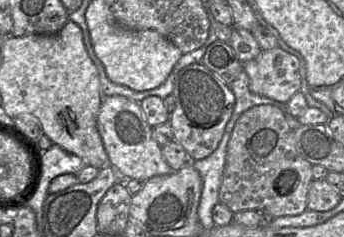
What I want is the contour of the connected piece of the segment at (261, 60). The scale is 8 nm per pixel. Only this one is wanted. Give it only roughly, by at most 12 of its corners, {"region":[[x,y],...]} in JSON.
{"region":[[278,46],[243,62],[251,92],[287,103],[300,61]]}

